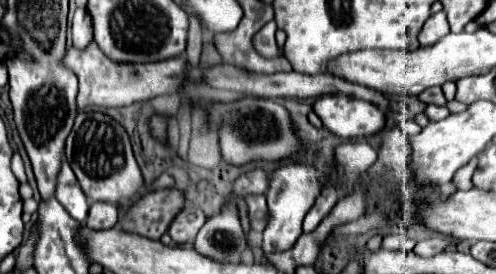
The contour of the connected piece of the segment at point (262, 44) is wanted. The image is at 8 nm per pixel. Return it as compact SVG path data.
M269 22L265 24L265 28L261 28L255 36L253 36L253 48L263 56L263 58L275 58L281 56L283 50L277 46L275 42L275 33L277 31L277 24Z

